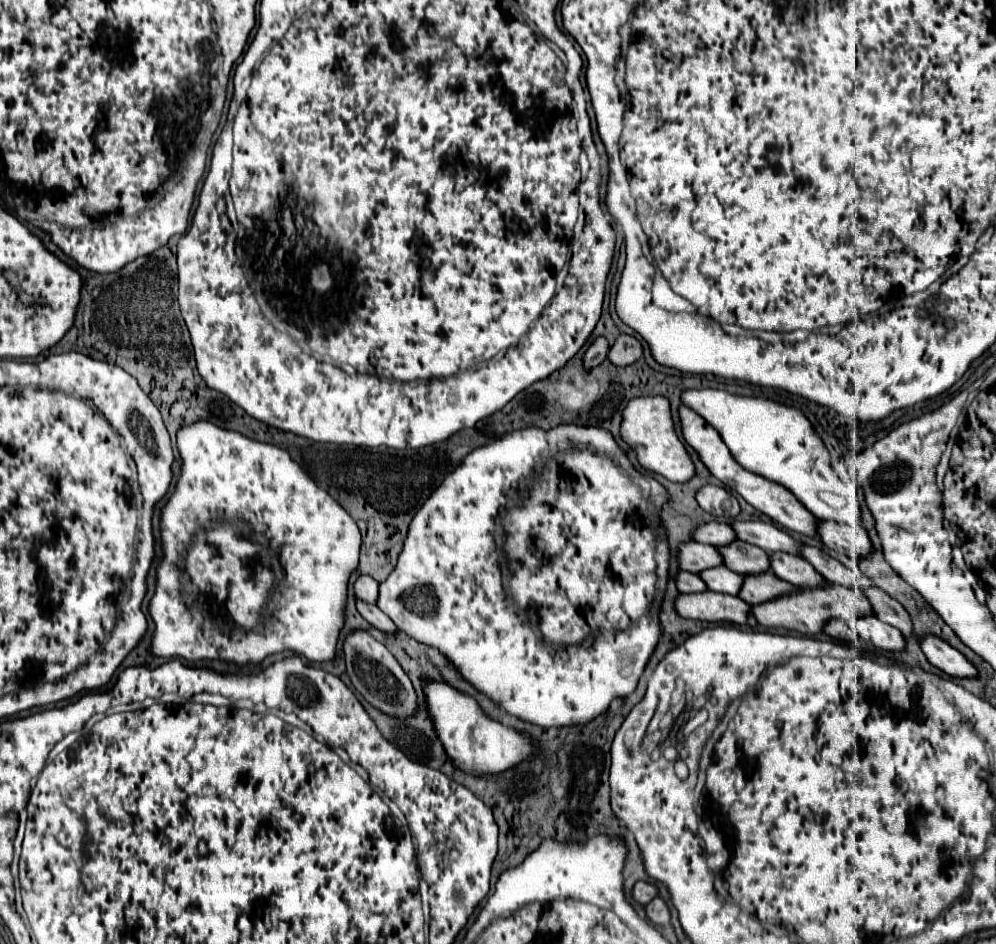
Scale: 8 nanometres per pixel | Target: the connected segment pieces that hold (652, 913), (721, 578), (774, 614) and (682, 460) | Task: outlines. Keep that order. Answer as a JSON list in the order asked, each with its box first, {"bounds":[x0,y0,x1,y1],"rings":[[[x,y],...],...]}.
[{"bounds":[646,899,670,925],"rings":[[[652,899],[648,905],[646,905],[646,917],[652,925],[670,925],[670,911],[666,907],[666,903],[662,899]]]},{"bounds":[698,565,742,595],"rings":[[[718,565],[714,569],[706,569],[702,573],[698,573],[700,579],[706,583],[706,587],[710,591],[718,591],[718,593],[728,593],[728,595],[738,595],[740,591],[740,579],[742,575],[730,571],[724,565]]]},{"bounds":[752,583,872,635],"rings":[[[826,583],[826,585],[820,585],[820,587],[798,587],[794,593],[786,593],[782,597],[770,599],[766,603],[752,605],[752,615],[764,627],[784,627],[784,629],[790,629],[790,631],[812,635],[812,633],[818,633],[820,627],[832,617],[844,619],[844,617],[872,615],[872,609],[870,609],[868,599],[864,599],[864,595],[860,591],[856,595],[854,589],[850,589],[850,587]]]},{"bounds":[620,397,694,483],"rings":[[[664,397],[630,399],[624,413],[622,413],[620,437],[624,443],[628,443],[636,451],[638,463],[642,469],[658,473],[658,475],[666,477],[668,481],[676,481],[676,483],[684,483],[684,481],[694,477],[692,459],[674,433],[674,423],[672,423],[668,399],[664,399]]]}]

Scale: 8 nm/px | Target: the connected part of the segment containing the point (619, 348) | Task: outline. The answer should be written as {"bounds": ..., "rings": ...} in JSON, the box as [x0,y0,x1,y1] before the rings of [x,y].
{"bounds":[608,335,642,367],"rings":[[[620,335],[608,351],[608,361],[616,367],[626,367],[640,357],[642,357],[642,345],[630,335]]]}

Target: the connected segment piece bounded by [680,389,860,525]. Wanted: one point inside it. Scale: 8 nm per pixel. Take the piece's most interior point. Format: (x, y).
(778, 442)

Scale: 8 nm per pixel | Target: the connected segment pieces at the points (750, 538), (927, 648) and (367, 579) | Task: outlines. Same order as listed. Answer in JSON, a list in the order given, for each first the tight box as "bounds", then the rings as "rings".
[{"bounds":[730,521,796,555],"rings":[[[732,521],[730,527],[736,533],[736,539],[746,541],[750,545],[756,545],[756,547],[764,549],[766,553],[786,551],[786,553],[796,555],[796,541],[788,533],[780,531],[778,527],[774,527],[770,523],[762,523],[762,521]]]},{"bounds":[920,635,976,677],"rings":[[[922,635],[920,649],[926,659],[944,673],[952,677],[976,677],[976,667],[972,667],[972,663],[968,663],[968,659],[960,651],[956,651],[950,643],[942,641],[940,637]]]},{"bounds":[354,575,378,603],"rings":[[[360,575],[354,583],[354,593],[356,597],[368,601],[368,603],[376,603],[376,595],[378,595],[378,583],[370,577],[370,575]]]}]

